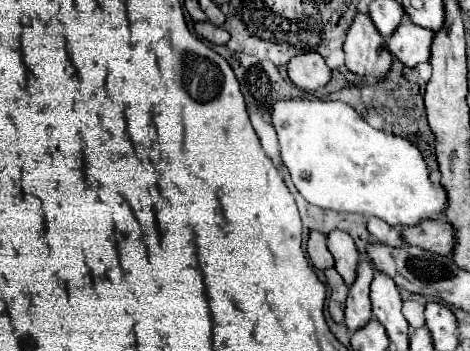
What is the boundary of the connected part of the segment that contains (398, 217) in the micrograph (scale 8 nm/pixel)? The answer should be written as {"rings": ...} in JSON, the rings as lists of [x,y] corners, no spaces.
{"rings":[[[280,99],[272,107],[272,125],[278,135],[282,149],[282,163],[288,167],[292,183],[300,195],[322,209],[348,211],[368,217],[368,231],[378,243],[404,245],[400,231],[396,227],[416,225],[416,221],[428,219],[434,213],[444,213],[446,191],[434,187],[428,179],[428,169],[418,147],[408,139],[390,135],[370,127],[350,105],[342,101],[320,101],[320,99]]]}

